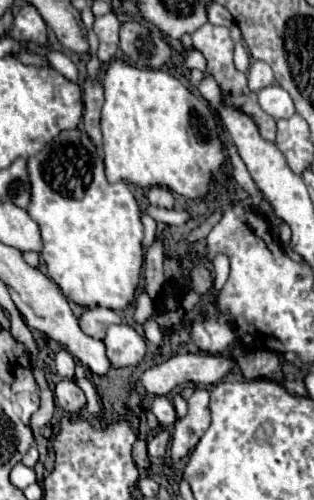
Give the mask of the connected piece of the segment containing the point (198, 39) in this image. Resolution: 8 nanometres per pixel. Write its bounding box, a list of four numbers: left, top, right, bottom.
[192,24,276,142]

